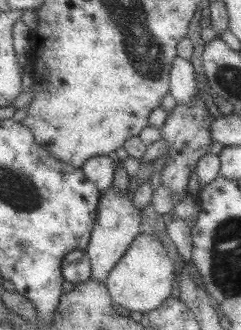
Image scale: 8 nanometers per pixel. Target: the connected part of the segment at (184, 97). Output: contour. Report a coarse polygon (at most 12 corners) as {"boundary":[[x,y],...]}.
{"boundary":[[176,56],[168,73],[168,92],[176,104],[196,94],[189,60]]}

